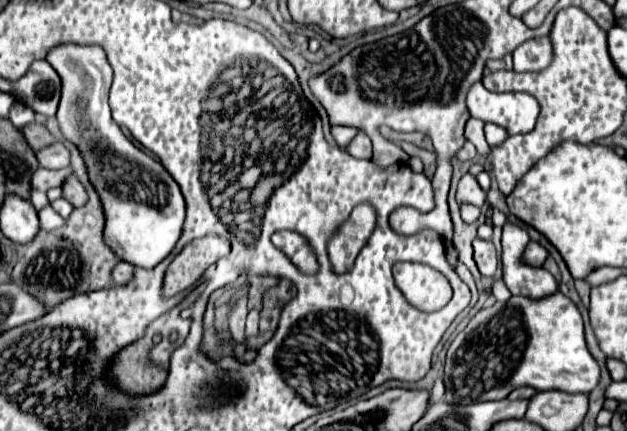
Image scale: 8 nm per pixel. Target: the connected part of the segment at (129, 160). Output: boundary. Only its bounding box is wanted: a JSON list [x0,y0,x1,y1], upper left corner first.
[47,43,185,269]

